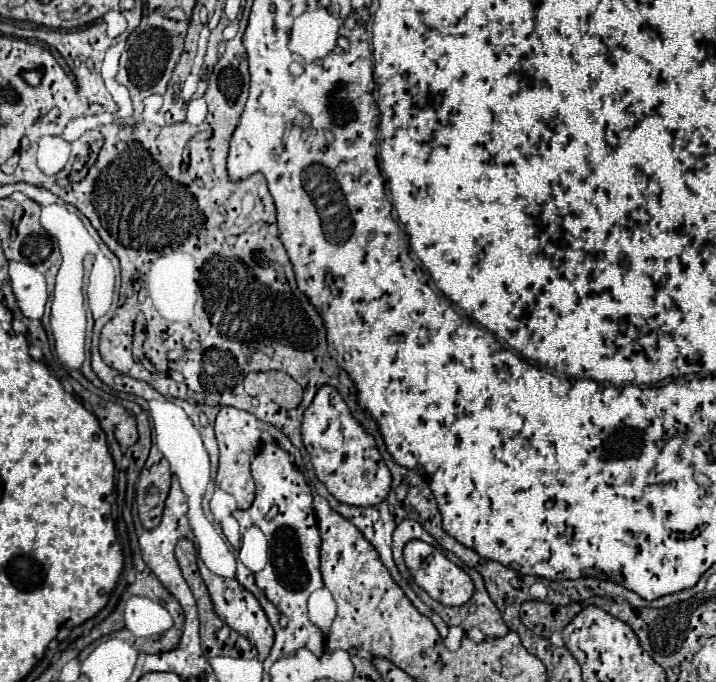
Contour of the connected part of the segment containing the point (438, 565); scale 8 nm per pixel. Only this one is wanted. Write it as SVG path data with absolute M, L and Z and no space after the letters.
M411 540L405 550L405 564L411 572L411 576L415 578L415 582L433 598L439 600L445 606L463 606L471 596L473 596L473 580L471 576L459 568L457 564L453 564L439 548L423 542L423 540Z

